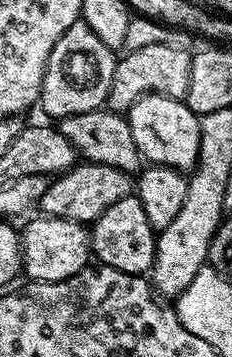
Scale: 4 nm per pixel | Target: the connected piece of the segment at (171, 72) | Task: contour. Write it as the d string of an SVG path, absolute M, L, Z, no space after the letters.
M149 45L146 49L127 51L116 62L113 85L109 85L106 106L112 111L125 113L141 97L164 95L186 100L191 76L192 52L185 49L172 49L169 45Z

